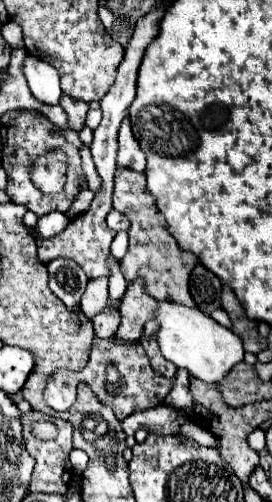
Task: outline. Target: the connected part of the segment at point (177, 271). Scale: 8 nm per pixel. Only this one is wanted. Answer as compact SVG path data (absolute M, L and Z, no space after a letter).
M117 166L113 210L125 214L131 222L129 250L121 260L125 280L131 284L135 278L141 278L145 292L155 300L171 300L185 306L195 306L189 294L189 274L199 260L191 252L179 248L177 240L165 230L165 220L145 188L145 172L135 172L131 168Z

